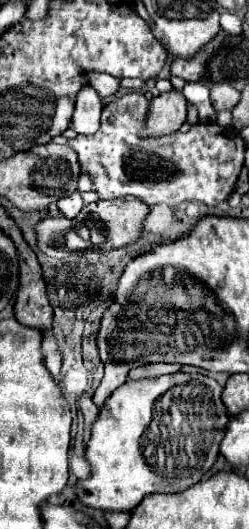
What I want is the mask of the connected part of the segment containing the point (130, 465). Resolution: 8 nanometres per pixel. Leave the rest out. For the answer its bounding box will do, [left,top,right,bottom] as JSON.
[77,372,229,510]

